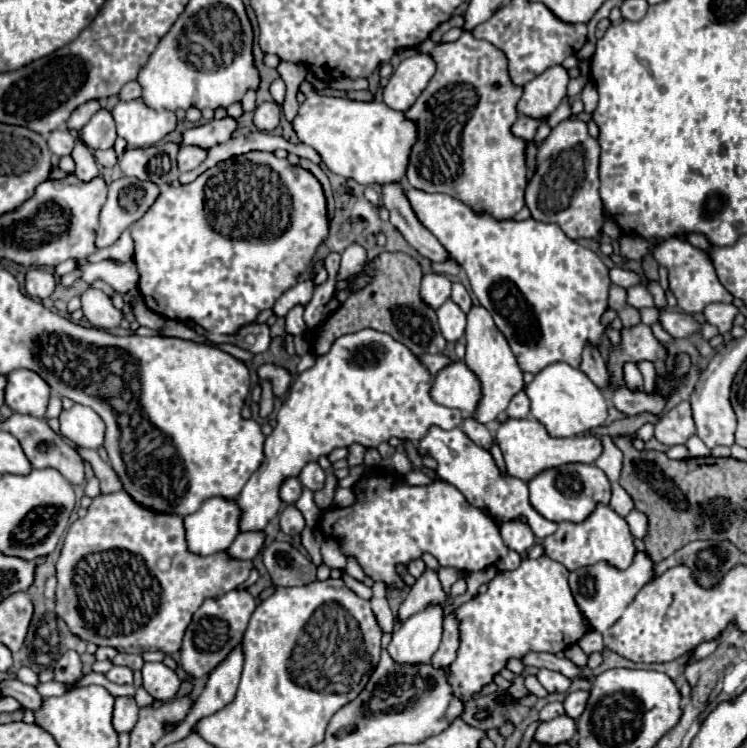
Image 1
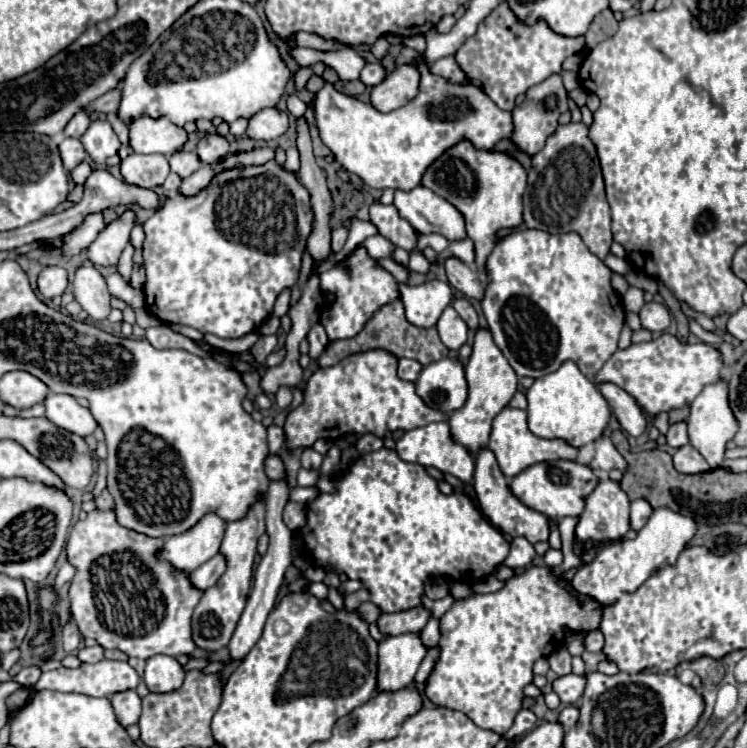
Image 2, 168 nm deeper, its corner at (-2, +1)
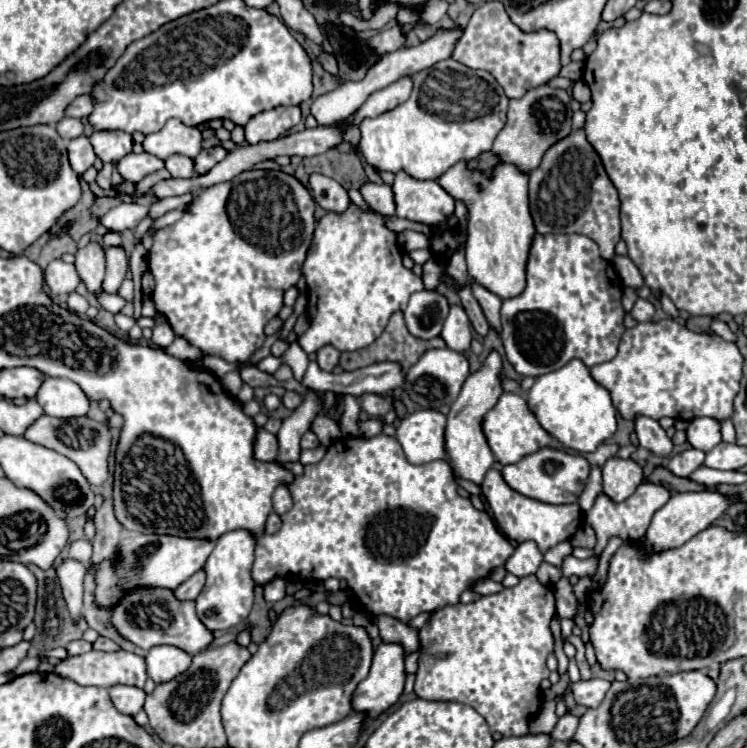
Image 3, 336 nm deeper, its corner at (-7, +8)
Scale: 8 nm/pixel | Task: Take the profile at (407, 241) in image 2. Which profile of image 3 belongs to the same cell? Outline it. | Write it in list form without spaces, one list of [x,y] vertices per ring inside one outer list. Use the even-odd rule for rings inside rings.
[[[364,182],[360,186],[360,194],[368,202],[370,208],[392,216],[394,214],[394,204],[392,204],[392,188],[388,184],[374,184],[374,182]]]

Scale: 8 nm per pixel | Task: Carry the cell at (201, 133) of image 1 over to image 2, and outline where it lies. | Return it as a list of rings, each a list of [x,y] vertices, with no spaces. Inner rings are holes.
[[[205,133],[205,137],[197,143],[197,155],[205,163],[213,163],[215,159],[229,153],[229,141],[219,133]]]

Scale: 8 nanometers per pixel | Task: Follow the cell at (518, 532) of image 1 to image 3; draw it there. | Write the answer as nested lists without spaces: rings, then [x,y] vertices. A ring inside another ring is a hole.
[[[524,542],[524,544],[518,544],[518,548],[514,550],[514,554],[508,558],[506,570],[510,574],[518,576],[518,578],[524,578],[524,576],[536,574],[536,570],[542,564],[542,560],[544,560],[544,556],[536,548],[536,544]]]

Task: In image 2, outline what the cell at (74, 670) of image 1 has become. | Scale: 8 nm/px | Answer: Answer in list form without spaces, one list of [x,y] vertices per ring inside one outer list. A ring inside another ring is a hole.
[[[75,623],[67,625],[67,631],[63,631],[63,649],[65,653],[75,653],[79,647],[79,631],[75,627]]]

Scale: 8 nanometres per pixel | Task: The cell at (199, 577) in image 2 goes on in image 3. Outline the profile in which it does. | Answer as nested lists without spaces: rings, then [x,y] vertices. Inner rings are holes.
[[[204,570],[192,574],[184,584],[180,584],[180,588],[174,590],[174,596],[178,600],[196,600],[196,596],[200,594],[200,588],[204,588]]]

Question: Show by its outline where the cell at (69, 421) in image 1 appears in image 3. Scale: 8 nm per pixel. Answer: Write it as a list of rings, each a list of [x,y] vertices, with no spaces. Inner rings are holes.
[[[46,376],[36,394],[36,400],[48,416],[56,416],[56,418],[86,416],[90,408],[82,388],[68,378]]]

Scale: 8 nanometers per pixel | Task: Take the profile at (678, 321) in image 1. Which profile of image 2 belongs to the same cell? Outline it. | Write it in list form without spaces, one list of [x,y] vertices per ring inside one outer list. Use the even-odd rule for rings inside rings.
[[[655,301],[645,303],[639,317],[641,317],[641,325],[651,333],[663,333],[671,325],[671,313],[663,303],[655,303]]]

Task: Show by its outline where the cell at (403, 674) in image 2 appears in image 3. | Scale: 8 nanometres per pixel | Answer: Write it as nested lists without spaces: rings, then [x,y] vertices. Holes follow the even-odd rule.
[[[380,644],[374,652],[374,660],[370,666],[368,676],[356,686],[352,694],[352,710],[358,714],[364,714],[364,726],[374,722],[382,712],[386,712],[402,694],[404,690],[404,656],[400,656],[400,648],[396,644]]]

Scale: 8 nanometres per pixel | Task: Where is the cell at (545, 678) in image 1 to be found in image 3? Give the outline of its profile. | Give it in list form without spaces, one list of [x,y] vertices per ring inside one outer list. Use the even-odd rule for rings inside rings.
[[[592,678],[592,680],[580,680],[576,684],[572,684],[572,694],[574,694],[574,700],[576,704],[580,706],[586,706],[586,708],[598,708],[606,696],[610,688],[610,682],[608,680],[598,680],[598,678]]]

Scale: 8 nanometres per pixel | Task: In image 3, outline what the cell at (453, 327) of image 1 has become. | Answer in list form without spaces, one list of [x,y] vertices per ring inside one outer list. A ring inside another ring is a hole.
[[[450,306],[450,314],[442,328],[442,340],[454,352],[470,350],[472,334],[470,334],[470,320],[460,306]]]

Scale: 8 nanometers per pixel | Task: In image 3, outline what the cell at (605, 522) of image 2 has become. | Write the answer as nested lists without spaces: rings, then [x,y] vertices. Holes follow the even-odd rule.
[[[616,456],[602,466],[602,478],[604,478],[604,494],[620,502],[642,484],[644,472],[632,458],[624,460]]]

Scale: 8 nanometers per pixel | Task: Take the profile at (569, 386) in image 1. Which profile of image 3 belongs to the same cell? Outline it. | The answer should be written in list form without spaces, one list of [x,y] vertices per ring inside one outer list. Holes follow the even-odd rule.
[[[570,360],[560,370],[538,376],[534,386],[528,390],[528,406],[532,414],[538,418],[540,426],[550,436],[554,436],[562,446],[576,452],[594,452],[602,442],[612,438],[612,434],[616,432],[616,408],[612,406],[610,392],[590,376],[590,370],[580,360]]]

